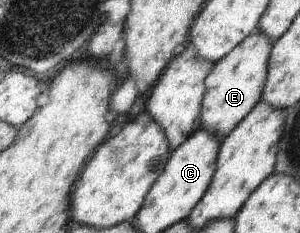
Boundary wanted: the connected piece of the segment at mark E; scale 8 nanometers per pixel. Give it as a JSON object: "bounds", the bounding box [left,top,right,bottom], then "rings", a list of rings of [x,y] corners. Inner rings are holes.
{"bounds":[201,29,273,138],"rings":[[[258,29],[224,59],[215,63],[205,81],[206,93],[201,115],[202,128],[224,138],[230,135],[258,105],[265,93],[266,82],[269,81],[269,63],[273,45],[273,41]]]}

